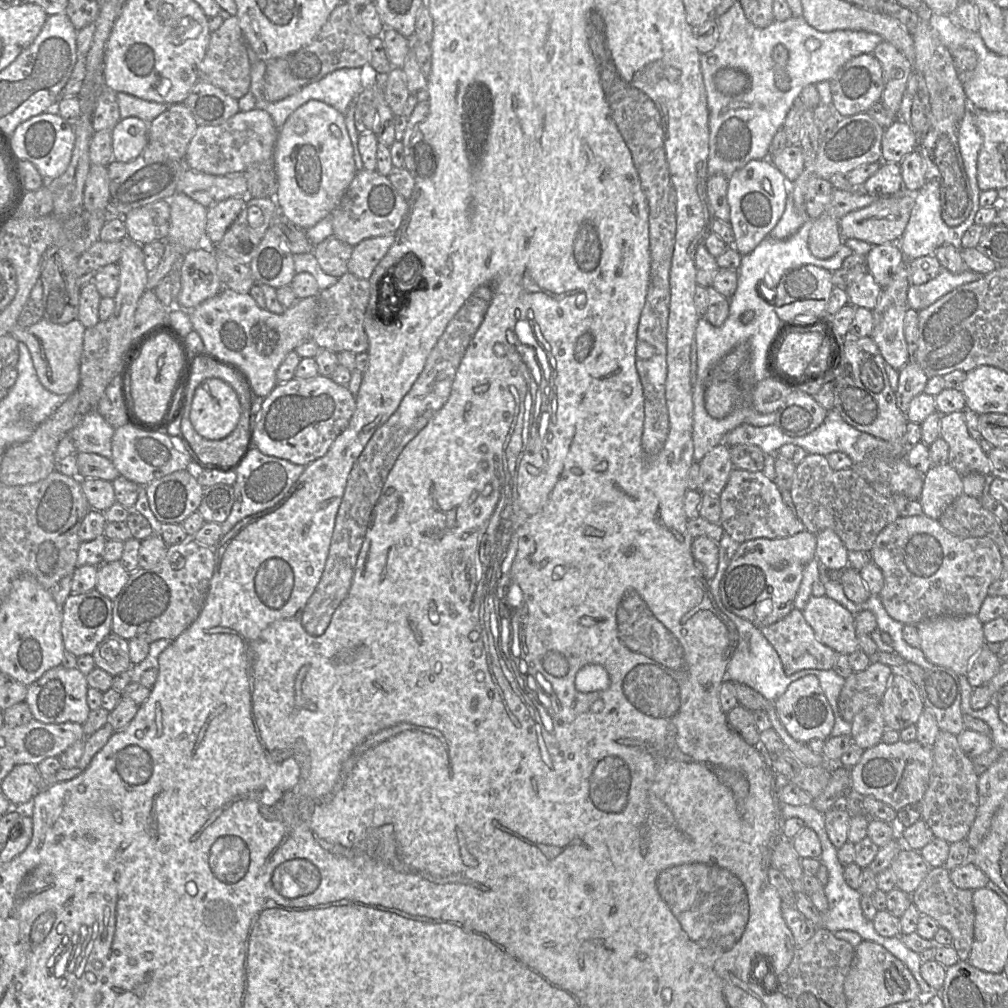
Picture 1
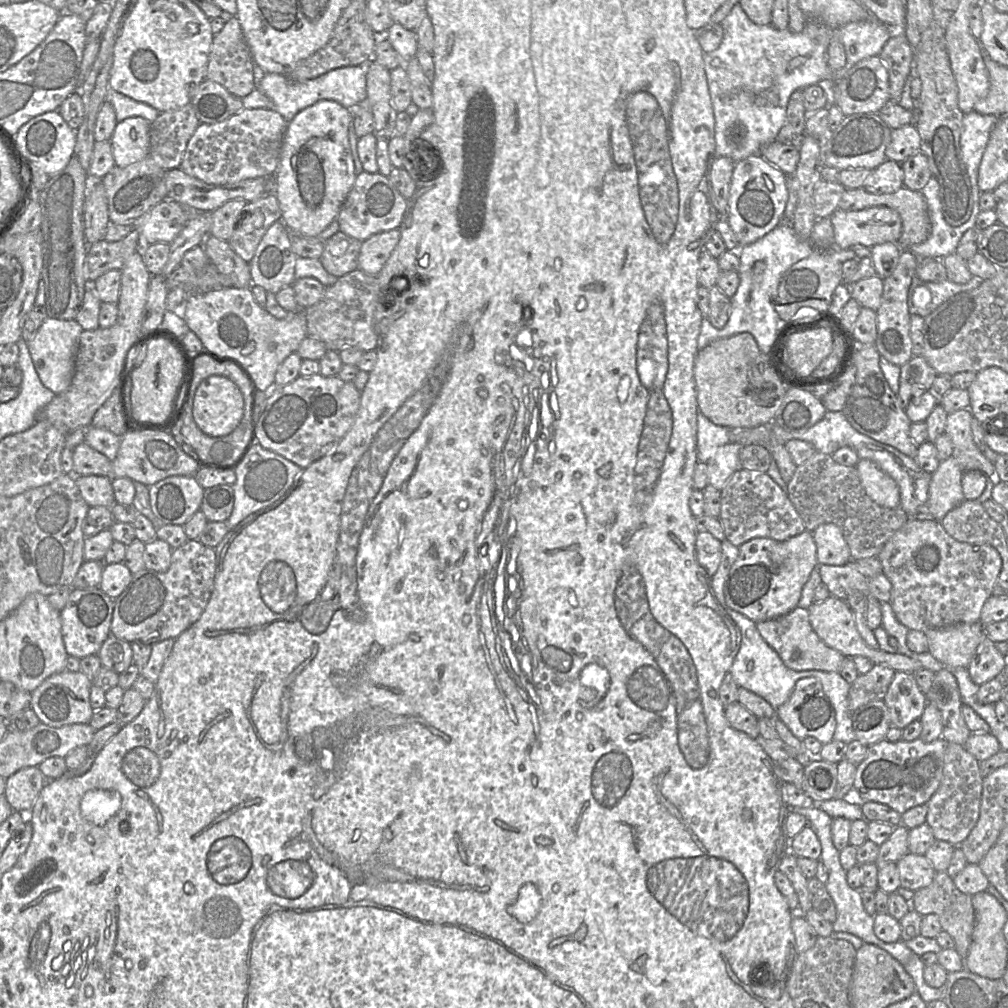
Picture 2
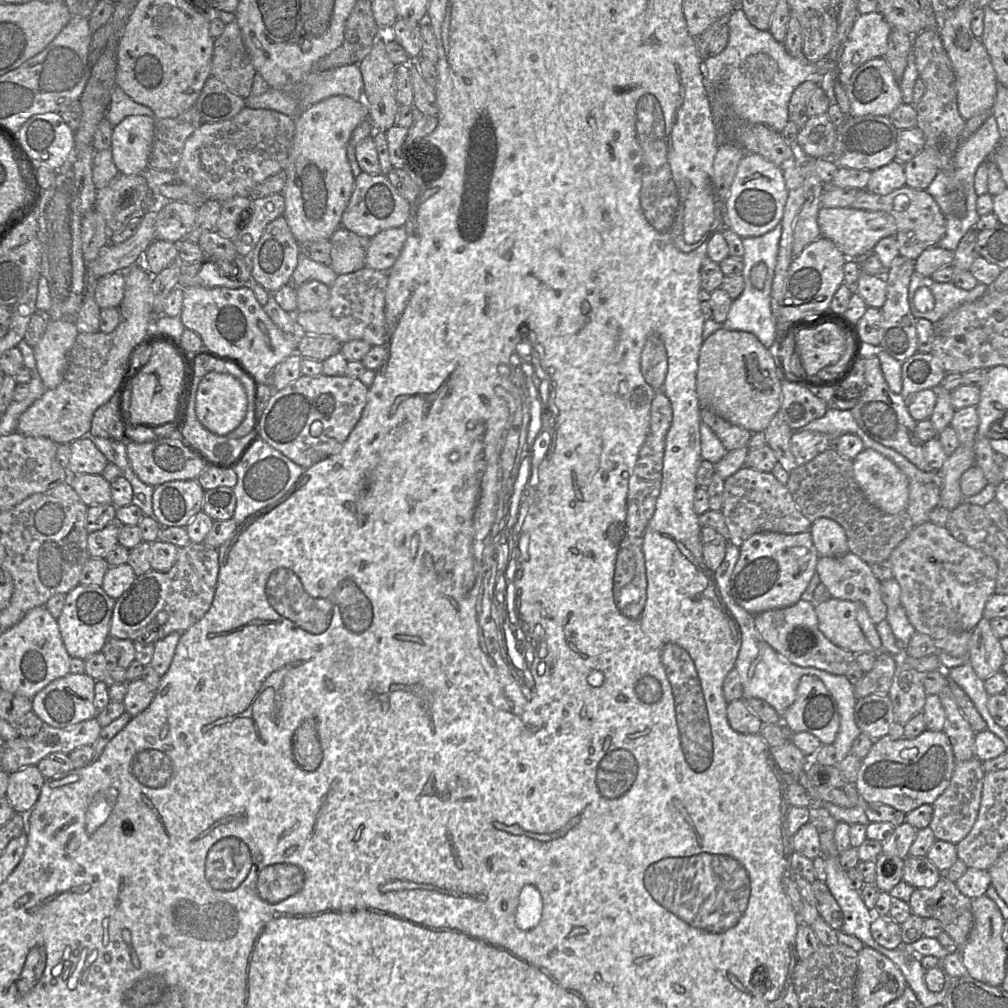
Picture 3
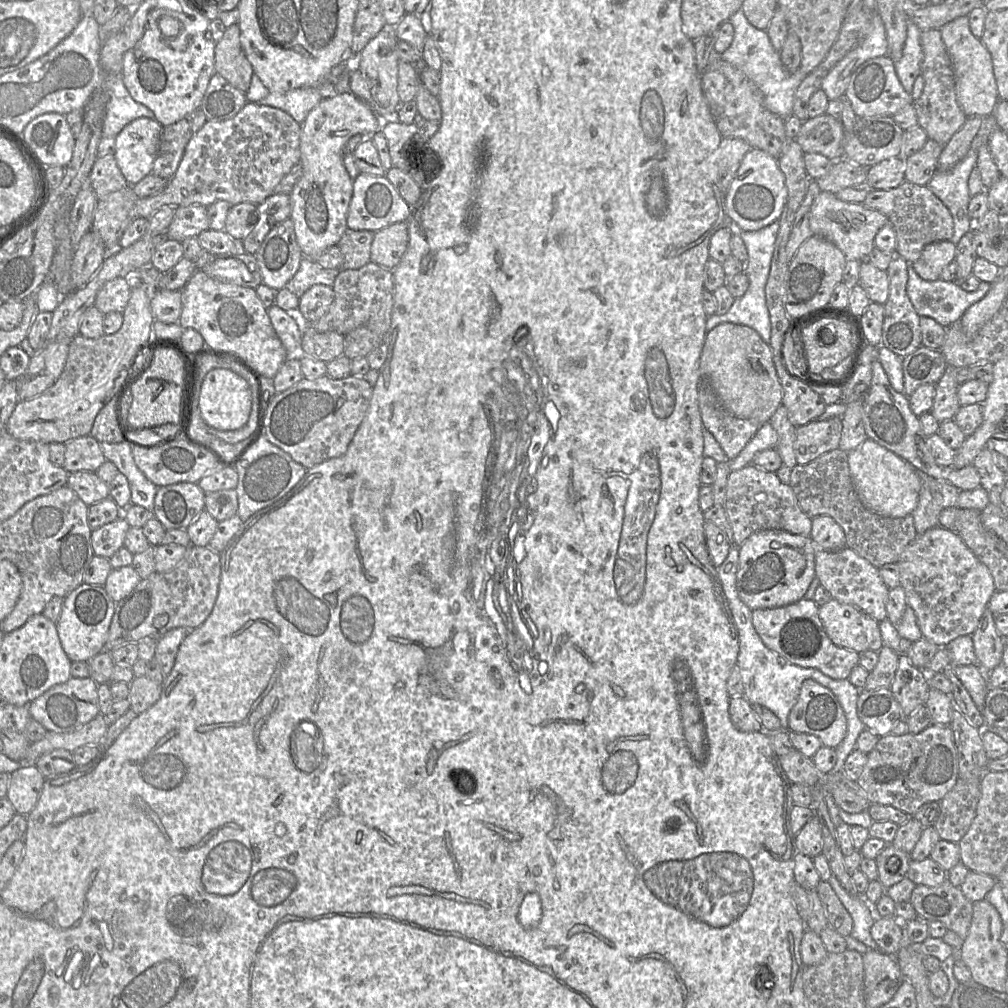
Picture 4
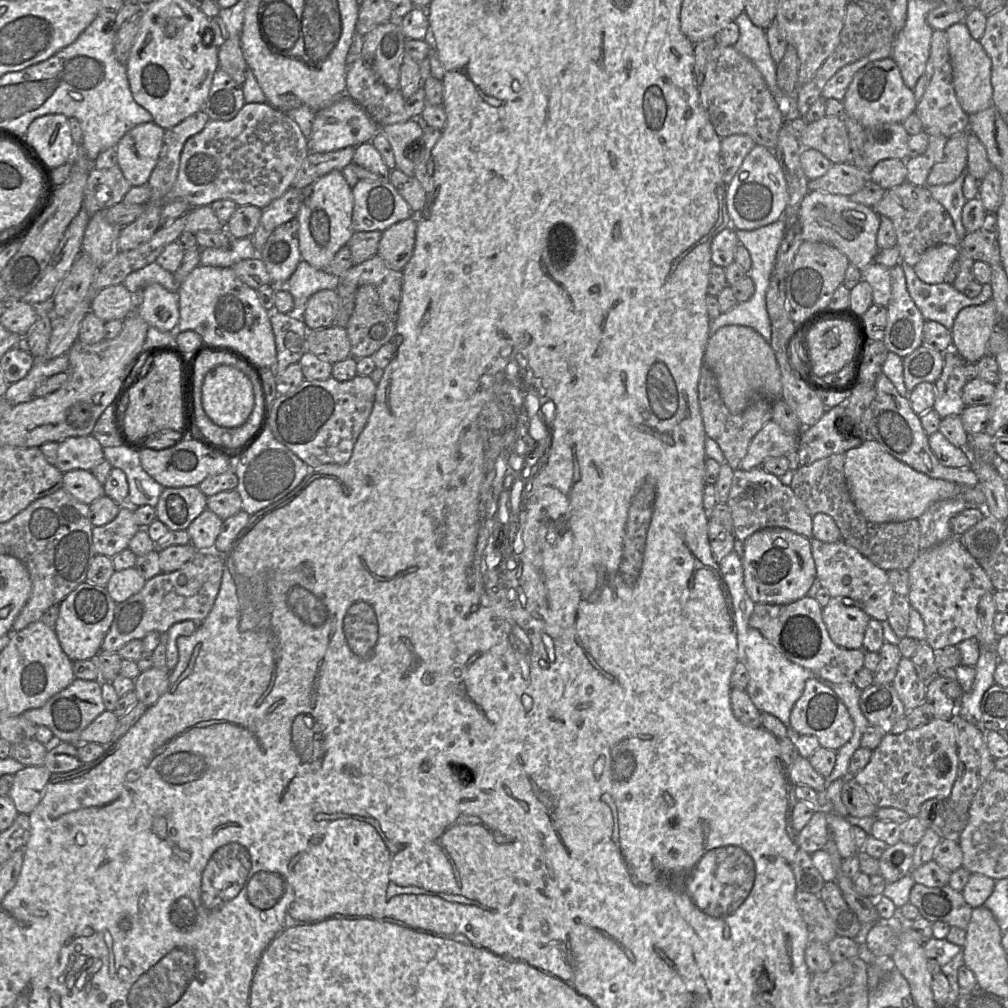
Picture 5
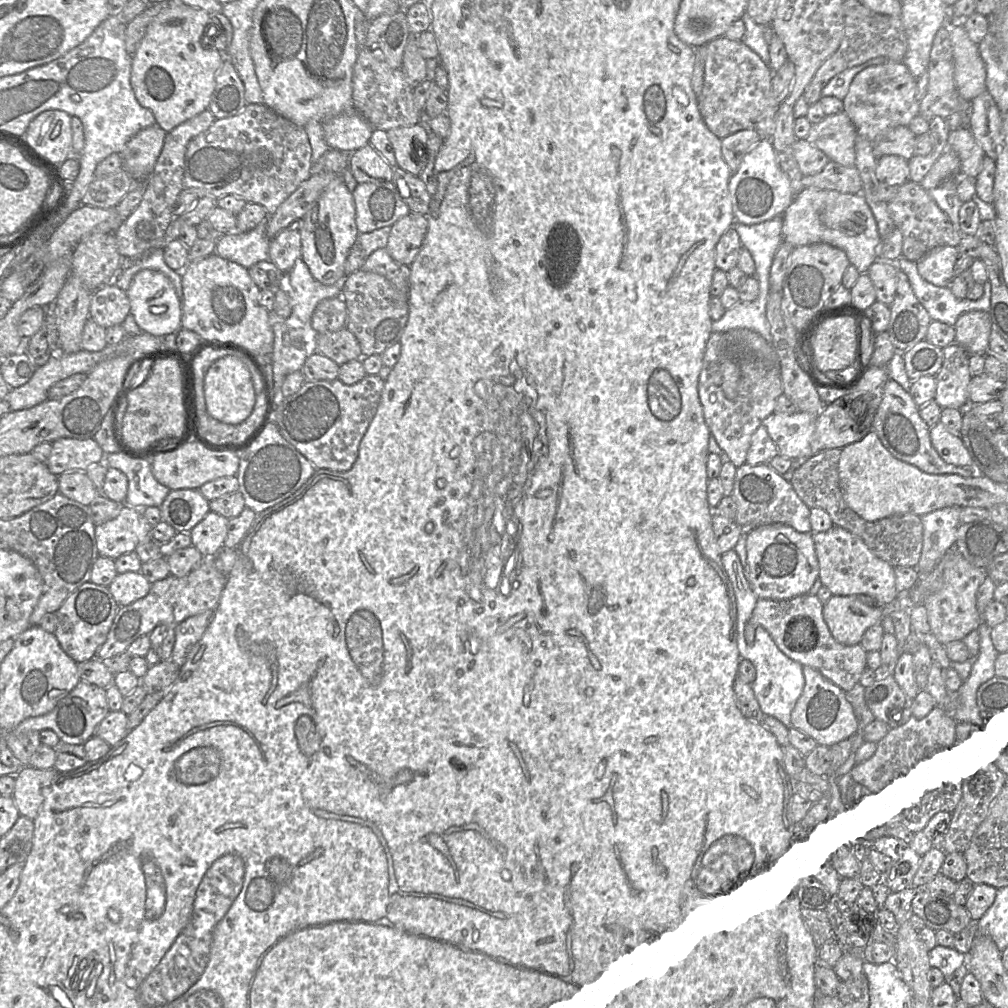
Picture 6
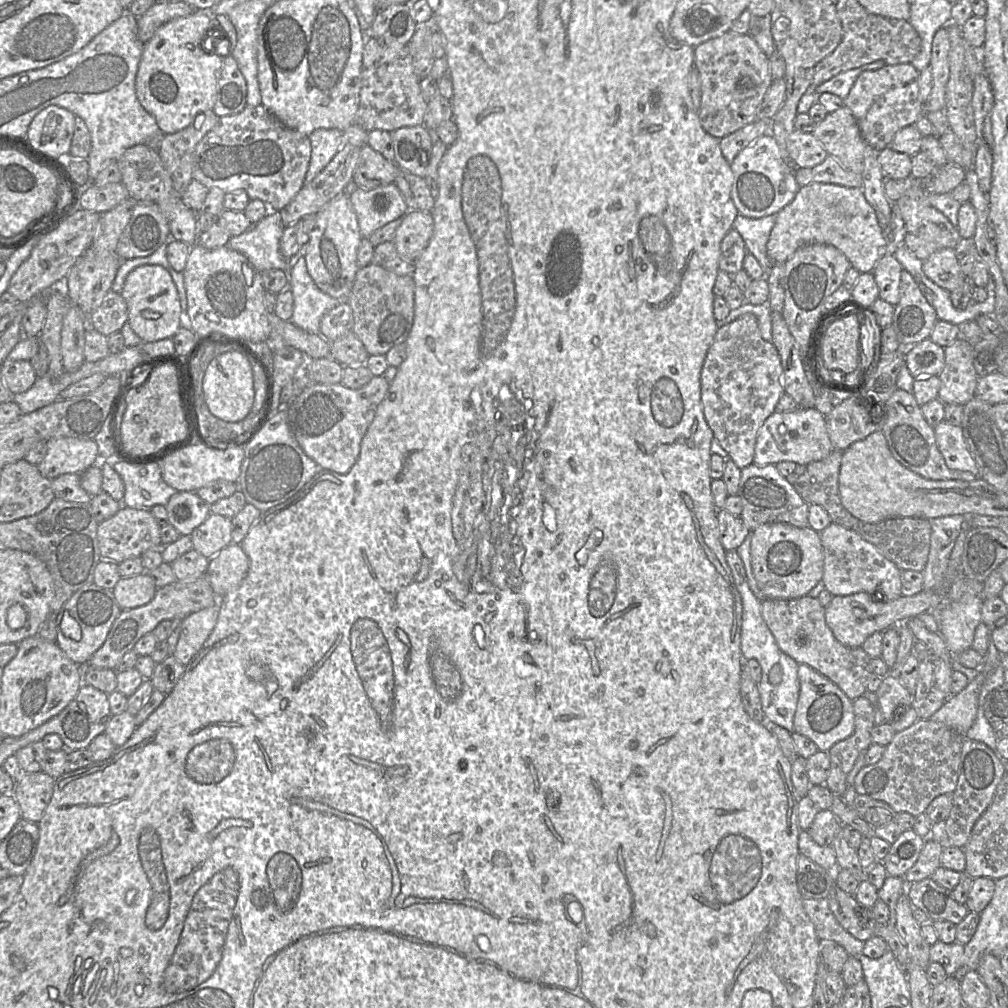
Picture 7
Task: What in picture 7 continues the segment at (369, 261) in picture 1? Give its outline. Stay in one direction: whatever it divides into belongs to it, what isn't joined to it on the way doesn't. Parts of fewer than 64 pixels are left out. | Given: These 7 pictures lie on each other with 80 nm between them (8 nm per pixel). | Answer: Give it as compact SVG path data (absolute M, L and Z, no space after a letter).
M409 210L397 228L393 242L399 256L414 263L428 245L434 230L431 212Z

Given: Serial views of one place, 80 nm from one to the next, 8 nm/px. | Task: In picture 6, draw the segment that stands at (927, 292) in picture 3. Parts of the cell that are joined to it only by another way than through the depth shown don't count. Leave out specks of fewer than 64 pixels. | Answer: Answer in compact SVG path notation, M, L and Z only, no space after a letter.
M901 256L896 264L908 277L918 301L928 312L932 321L954 326L958 317L969 311L989 312L991 303L991 284L983 284L984 293L978 300L956 298L950 287L938 287L924 280L918 273L917 263Z

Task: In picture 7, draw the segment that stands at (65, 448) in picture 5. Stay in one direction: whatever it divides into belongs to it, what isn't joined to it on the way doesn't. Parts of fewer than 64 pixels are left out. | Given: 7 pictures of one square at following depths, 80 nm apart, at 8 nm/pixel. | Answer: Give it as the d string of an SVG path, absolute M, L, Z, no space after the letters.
M54 437L46 444L47 453L37 468L50 480L67 473L81 474L101 461L93 439Z

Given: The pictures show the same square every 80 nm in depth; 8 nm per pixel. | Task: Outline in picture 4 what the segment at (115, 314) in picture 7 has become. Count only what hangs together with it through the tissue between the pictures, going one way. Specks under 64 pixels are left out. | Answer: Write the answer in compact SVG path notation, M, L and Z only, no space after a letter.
M117 277L103 285L96 295L94 306L103 314L123 313L131 293L131 281L128 277Z

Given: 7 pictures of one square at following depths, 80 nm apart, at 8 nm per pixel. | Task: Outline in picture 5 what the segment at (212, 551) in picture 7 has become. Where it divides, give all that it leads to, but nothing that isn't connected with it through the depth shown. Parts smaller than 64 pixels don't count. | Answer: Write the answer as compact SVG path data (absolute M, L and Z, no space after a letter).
M205 509L188 526L190 544L198 550L213 550L215 541L220 534L223 521L209 509Z

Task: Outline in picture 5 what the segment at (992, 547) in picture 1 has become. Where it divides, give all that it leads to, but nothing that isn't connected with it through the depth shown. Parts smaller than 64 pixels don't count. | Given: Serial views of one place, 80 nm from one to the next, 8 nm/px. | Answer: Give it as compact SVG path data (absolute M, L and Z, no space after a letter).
M953 536L920 550L908 572L908 601L920 613L925 624L926 642L934 650L957 646L963 640L976 637L979 600L987 592L995 590L986 572L964 547L960 537Z

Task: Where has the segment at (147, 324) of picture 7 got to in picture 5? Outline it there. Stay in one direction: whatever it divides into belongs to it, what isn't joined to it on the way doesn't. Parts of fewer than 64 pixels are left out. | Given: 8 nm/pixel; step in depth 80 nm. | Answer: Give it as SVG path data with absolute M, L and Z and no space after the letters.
M158 283L148 285L140 294L135 296L135 310L149 327L155 327L160 331L177 329L179 321L178 293L165 289Z

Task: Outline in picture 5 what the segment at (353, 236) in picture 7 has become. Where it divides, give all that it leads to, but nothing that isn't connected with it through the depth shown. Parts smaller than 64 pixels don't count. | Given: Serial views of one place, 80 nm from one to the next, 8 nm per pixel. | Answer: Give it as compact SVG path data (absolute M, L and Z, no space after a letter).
M332 170L304 190L304 201L297 213L301 260L317 269L325 269L336 253L347 244L353 232L353 191L340 170Z

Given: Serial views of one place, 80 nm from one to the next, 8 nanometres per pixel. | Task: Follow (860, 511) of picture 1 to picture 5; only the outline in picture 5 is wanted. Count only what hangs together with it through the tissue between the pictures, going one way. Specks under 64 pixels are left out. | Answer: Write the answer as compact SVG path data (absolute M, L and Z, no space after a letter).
M835 453L809 465L800 466L793 473L791 489L812 516L818 513L831 516L840 530L841 540L857 549L873 564L885 571L908 569L920 551L918 520L883 523L867 520L857 510L851 499L844 475L844 461L845 454Z

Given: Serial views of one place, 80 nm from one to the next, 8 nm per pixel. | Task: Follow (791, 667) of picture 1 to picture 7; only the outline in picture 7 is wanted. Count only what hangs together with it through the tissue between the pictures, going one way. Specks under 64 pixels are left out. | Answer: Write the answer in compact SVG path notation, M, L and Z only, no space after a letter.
M817 598L765 599L762 601L762 616L782 652L798 664L806 664L828 678L851 701L864 694L867 680L872 674L871 658L861 647L846 647L834 637L826 624L825 607Z

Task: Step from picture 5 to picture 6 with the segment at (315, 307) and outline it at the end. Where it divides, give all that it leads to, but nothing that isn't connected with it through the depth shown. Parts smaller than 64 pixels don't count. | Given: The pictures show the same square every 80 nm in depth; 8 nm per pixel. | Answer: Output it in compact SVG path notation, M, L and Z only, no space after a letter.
M342 297L320 301L311 318L311 326L317 333L335 332L346 325L347 307Z

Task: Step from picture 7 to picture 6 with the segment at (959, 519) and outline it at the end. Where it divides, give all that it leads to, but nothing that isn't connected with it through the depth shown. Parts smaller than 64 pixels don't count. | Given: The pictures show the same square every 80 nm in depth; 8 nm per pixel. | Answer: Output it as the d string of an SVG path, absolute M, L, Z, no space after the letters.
M951 507L921 517L923 547L915 567L919 576L929 574L955 545L962 510L962 507Z

